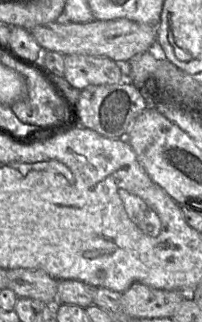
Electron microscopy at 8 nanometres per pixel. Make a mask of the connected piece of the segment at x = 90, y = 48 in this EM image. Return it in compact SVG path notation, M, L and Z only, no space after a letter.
M126 18L107 21L93 20L88 23L55 21L28 31L44 50L56 51L63 55L107 57L119 64L126 64L133 57L147 52L156 41L156 26L141 24Z

